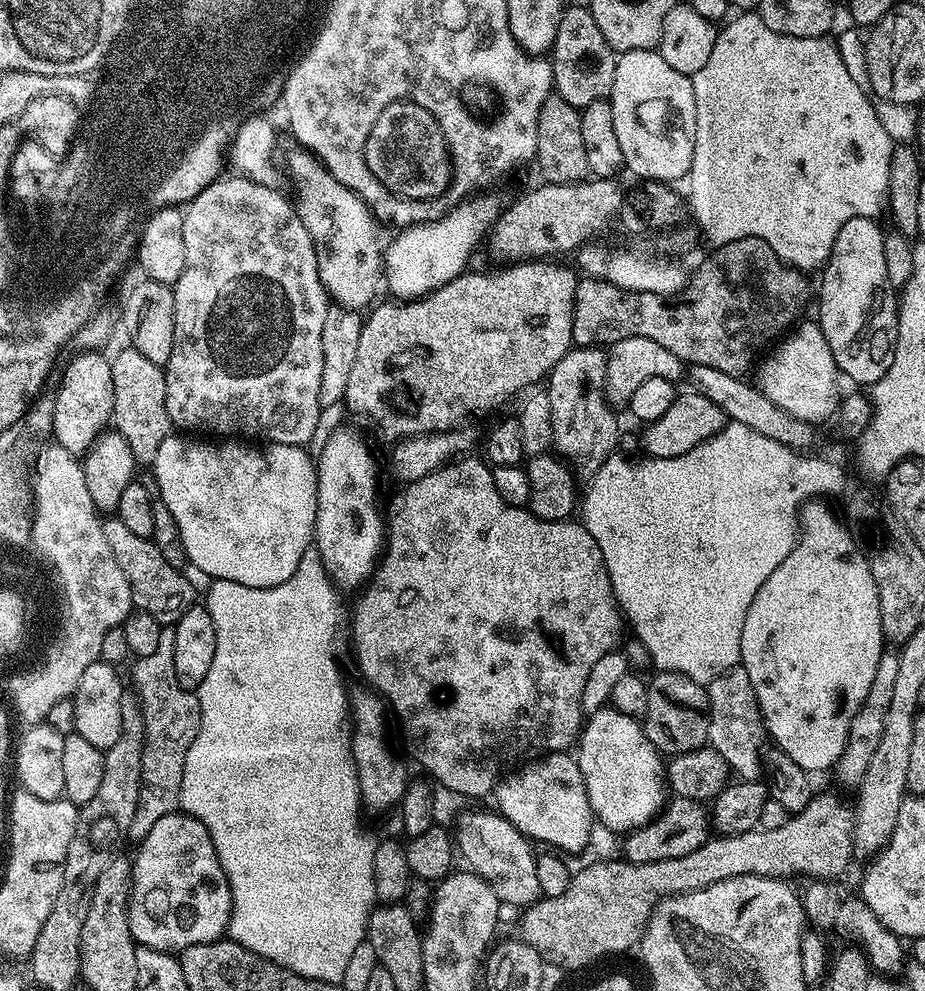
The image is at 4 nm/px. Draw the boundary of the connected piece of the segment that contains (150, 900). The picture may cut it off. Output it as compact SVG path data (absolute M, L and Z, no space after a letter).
M177 810L161 818L137 848L140 849L132 860L132 898L128 901L128 925L137 945L179 954L195 944L221 939L232 917L232 891L218 862L210 830L206 830L198 818Z

